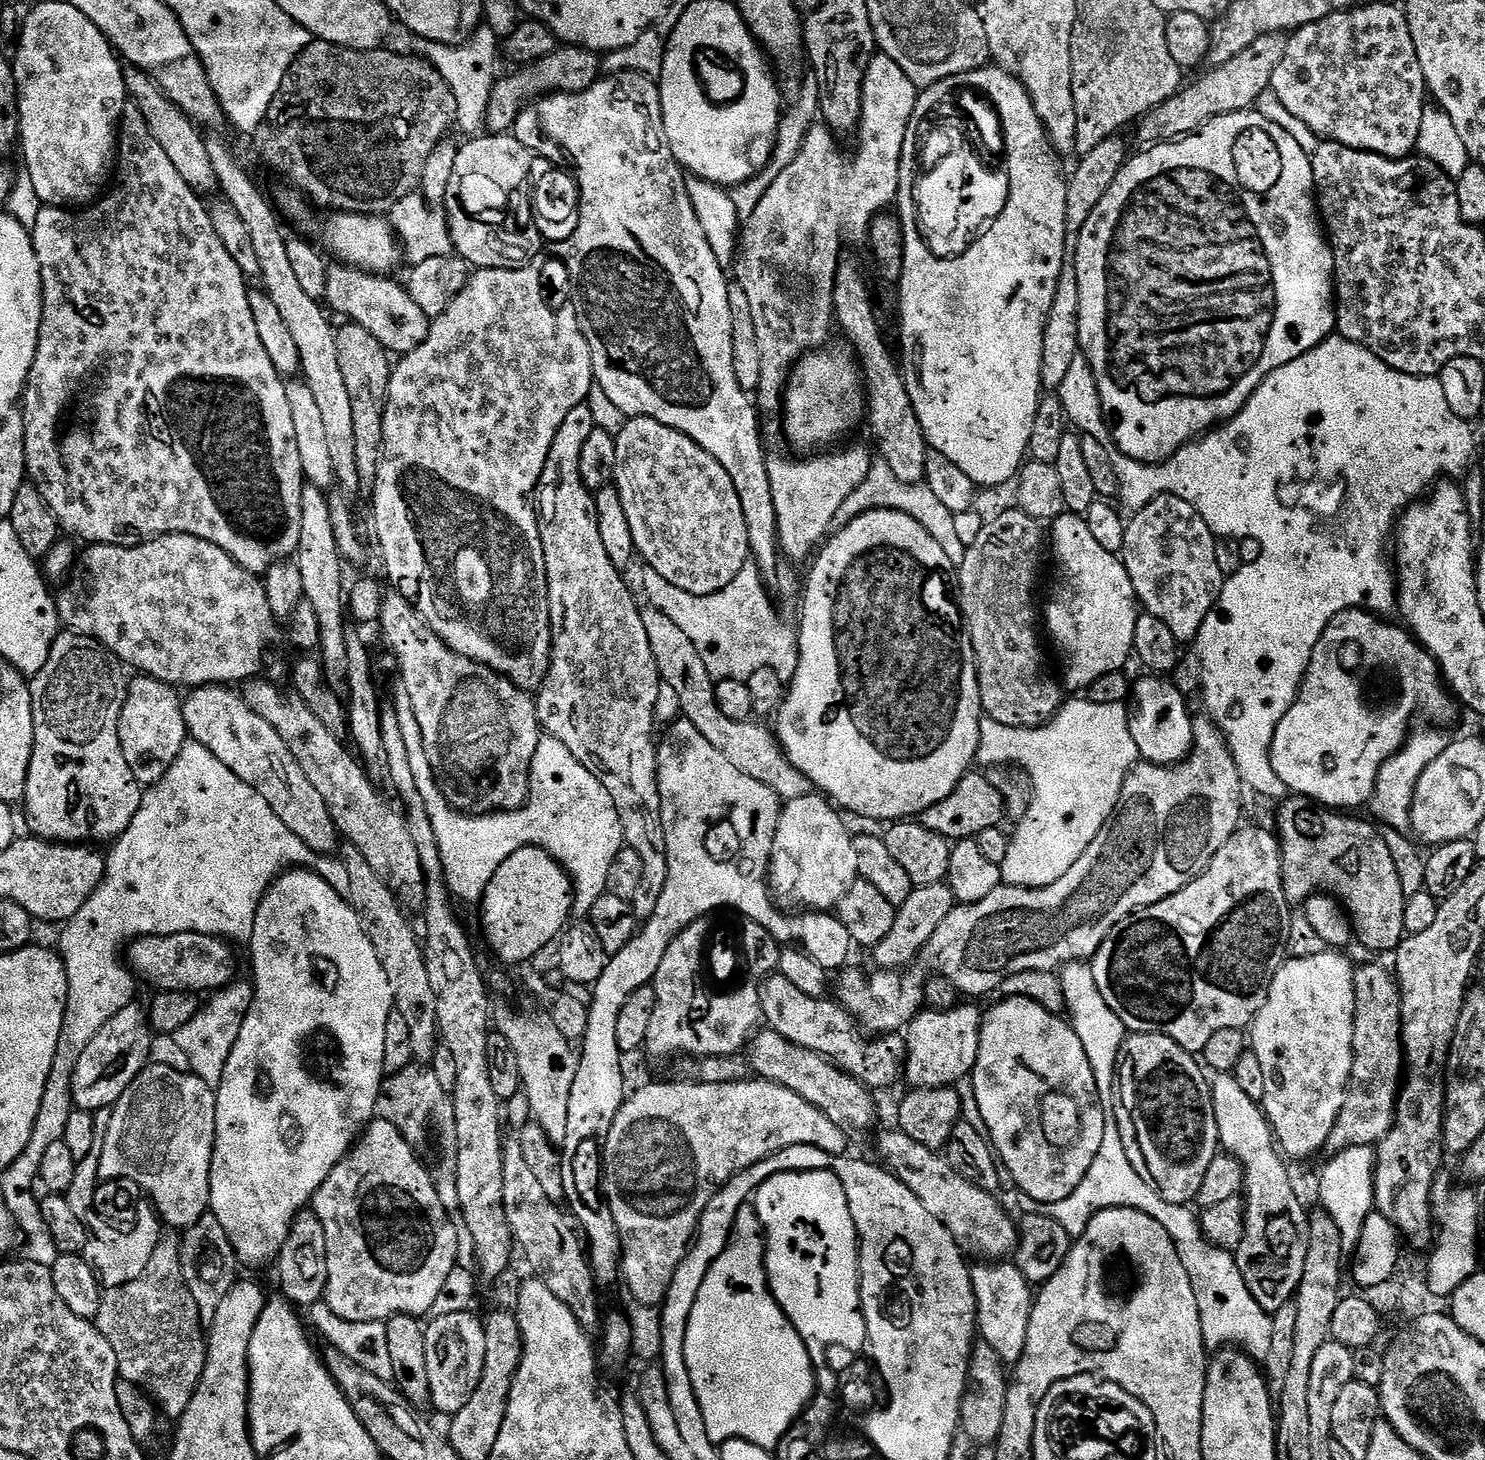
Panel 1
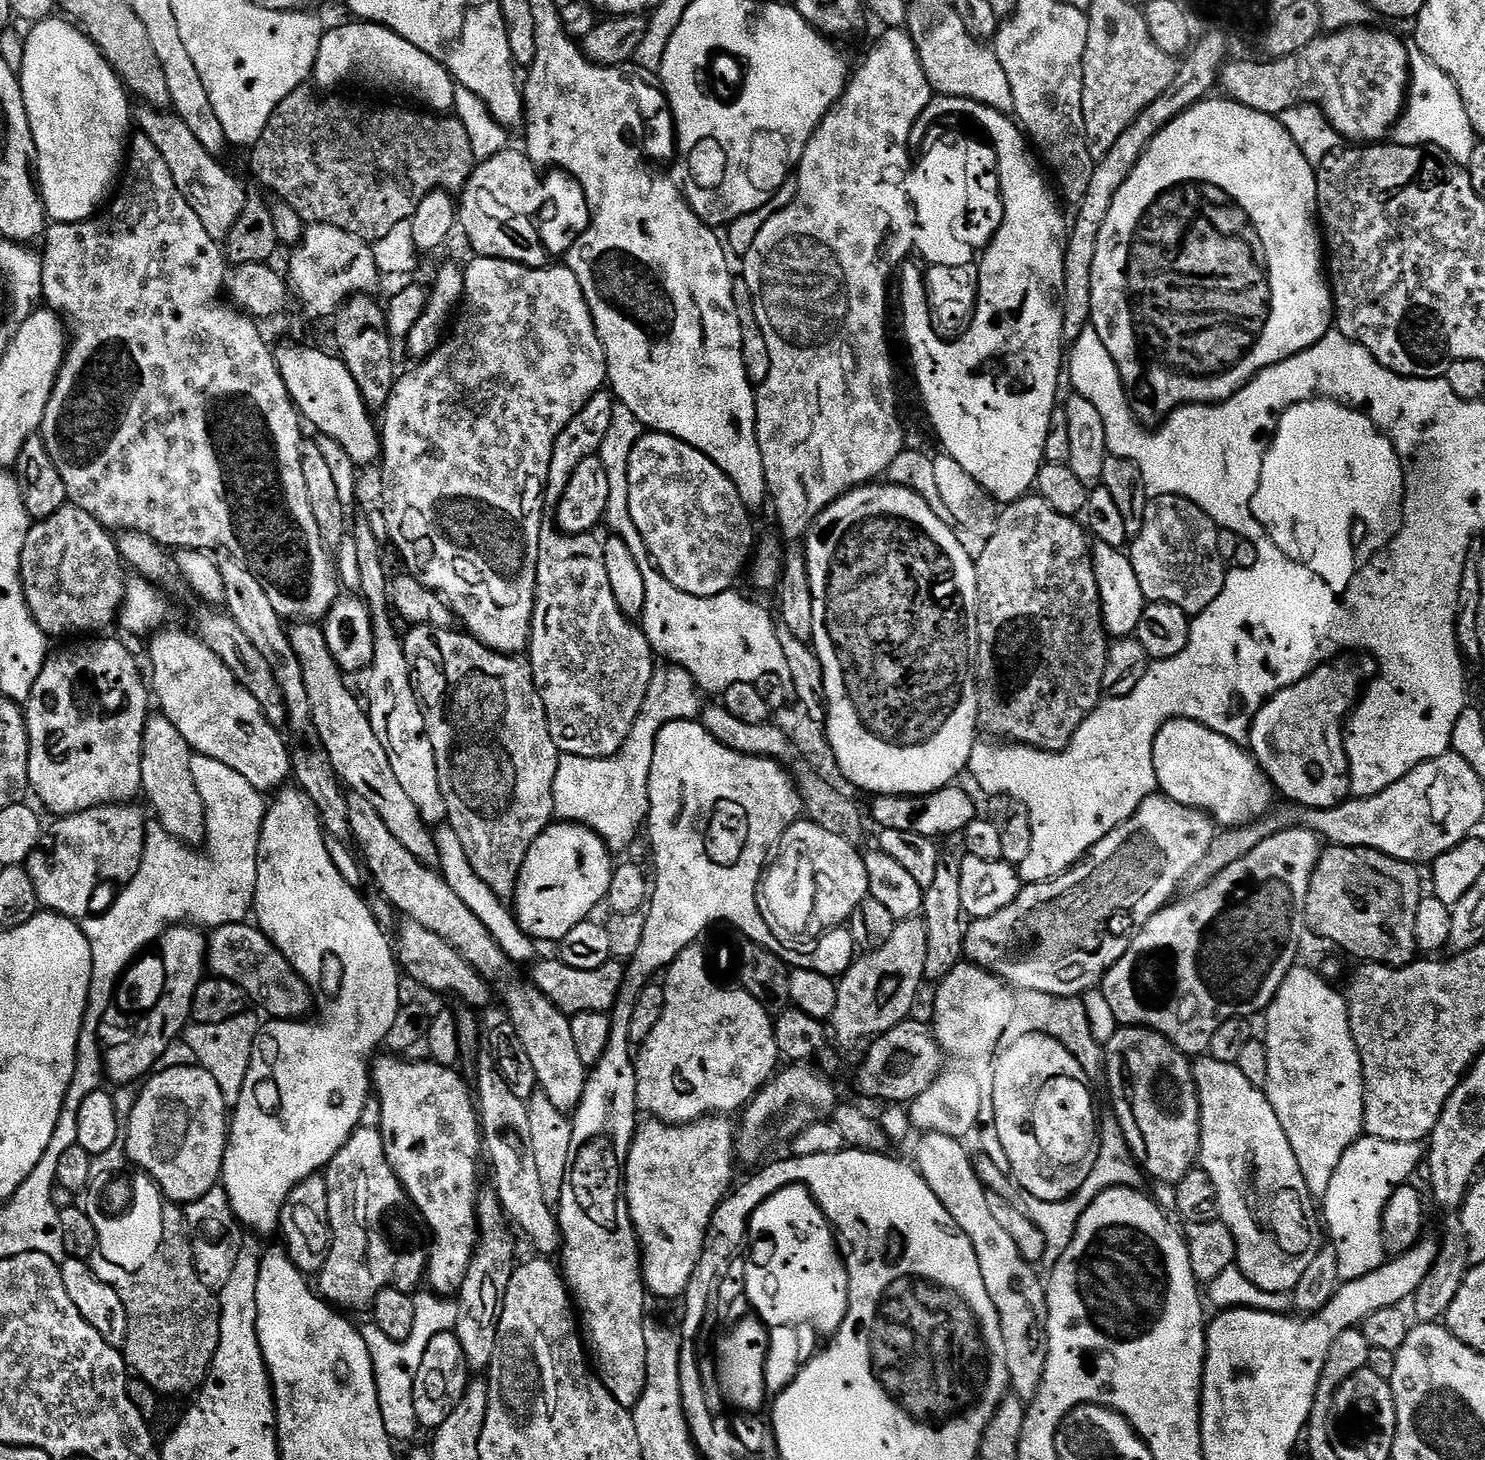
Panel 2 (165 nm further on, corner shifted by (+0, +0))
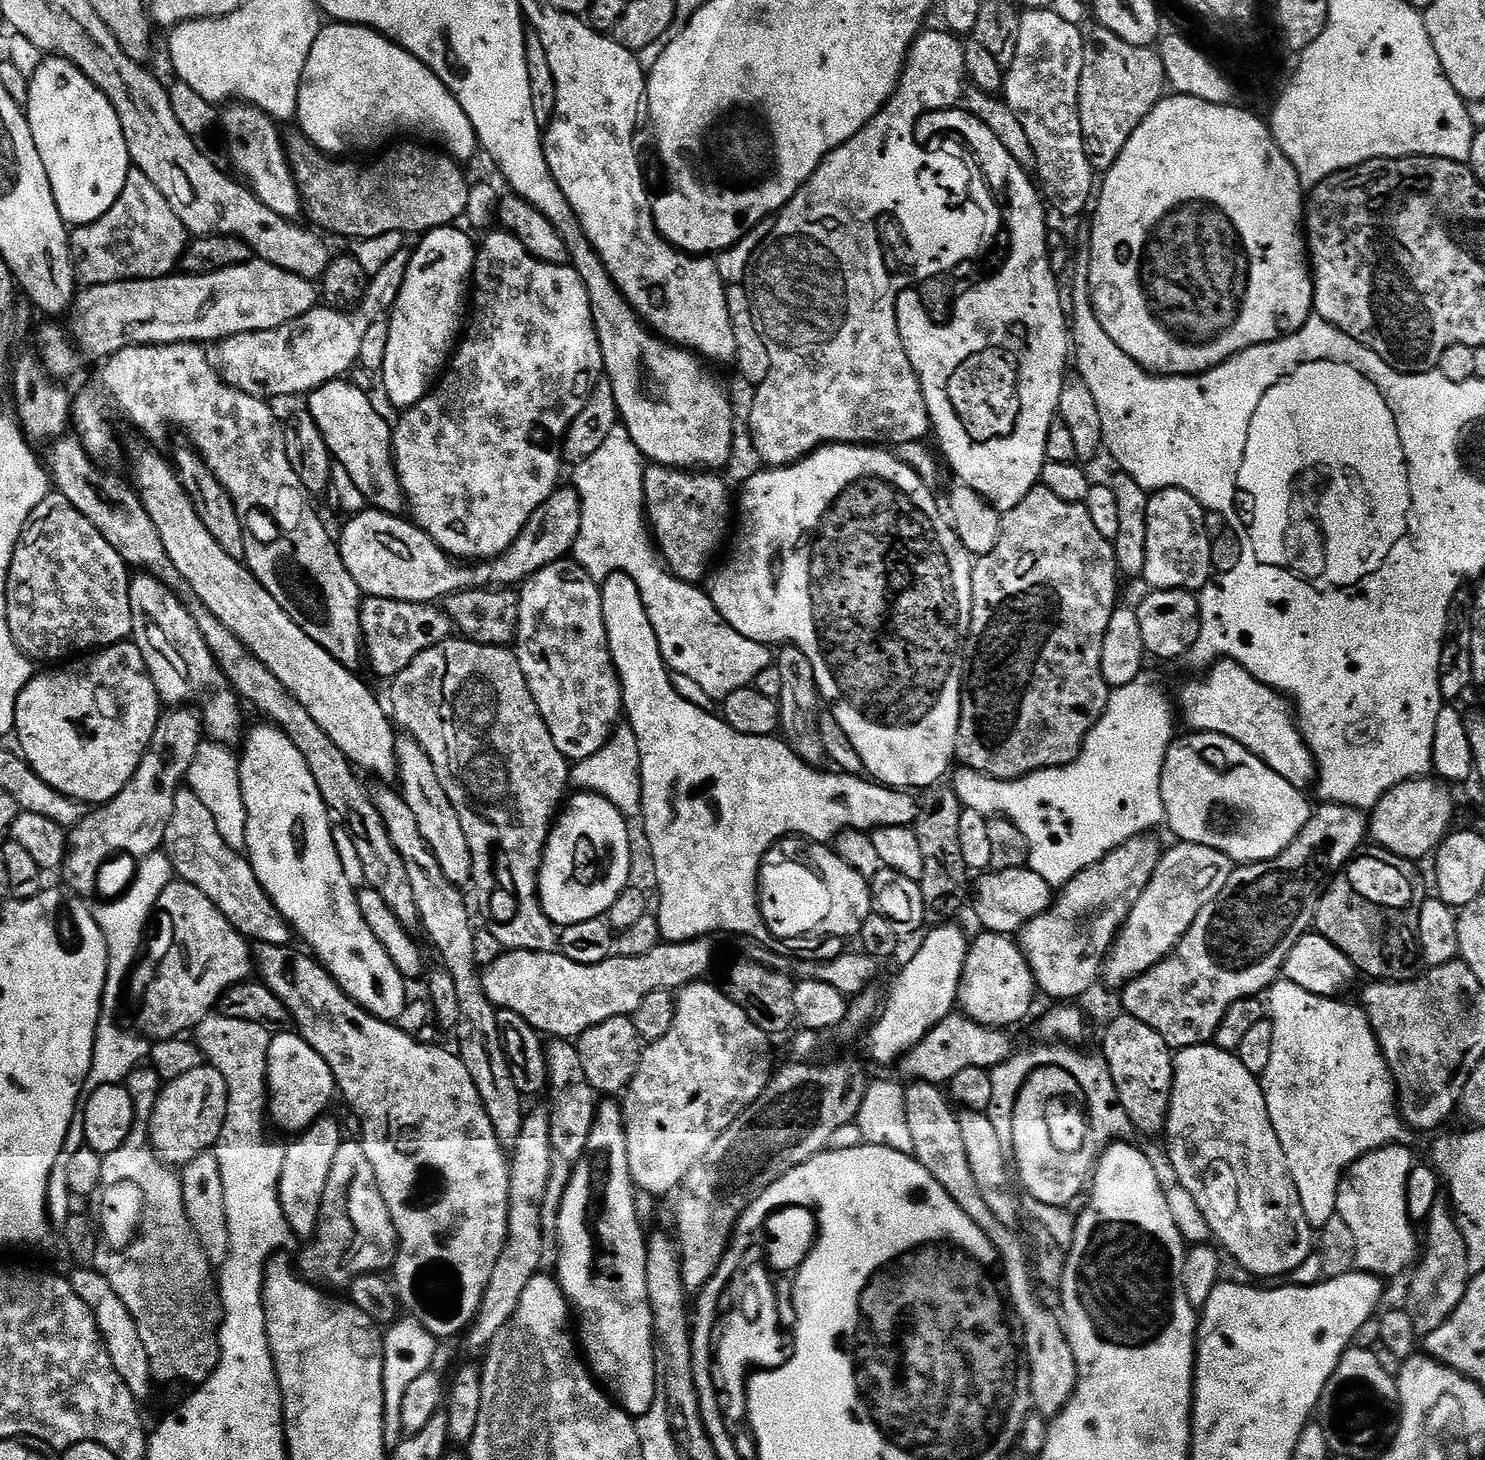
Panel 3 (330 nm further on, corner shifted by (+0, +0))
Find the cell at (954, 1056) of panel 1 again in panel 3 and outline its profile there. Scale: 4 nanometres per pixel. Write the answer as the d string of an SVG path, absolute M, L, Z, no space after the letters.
M987 930L968 945L966 962L956 995L958 1008L969 1020L987 1028L1011 1029L1011 1024L1024 1020L1038 997L1032 968L1024 959L1019 943L1011 935Z

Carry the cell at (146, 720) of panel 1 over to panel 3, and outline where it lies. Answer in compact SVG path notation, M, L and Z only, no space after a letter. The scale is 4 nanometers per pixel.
M181 787L174 798L162 845L163 855L174 865L175 875L187 884L198 886L249 941L287 945L291 941L288 939L294 936L292 929L265 895L252 865L232 847L218 830L212 809L205 806L203 795L191 787Z

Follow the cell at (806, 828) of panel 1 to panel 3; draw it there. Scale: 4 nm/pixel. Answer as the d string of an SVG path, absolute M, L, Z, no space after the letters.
M803 838L777 840L764 855L760 862L758 903L764 925L777 941L800 940L803 936L856 938L862 930L862 922L866 922L866 918L874 912L869 877L858 874L858 870L842 862L840 855L828 844L817 844L814 840Z

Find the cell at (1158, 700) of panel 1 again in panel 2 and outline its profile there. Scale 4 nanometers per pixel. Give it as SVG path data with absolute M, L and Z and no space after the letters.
M1168 720L1158 730L1152 743L1152 765L1159 791L1181 806L1190 806L1207 812L1221 829L1241 828L1268 815L1273 807L1272 781L1264 775L1251 751L1218 734L1215 728L1207 728L1193 720Z

